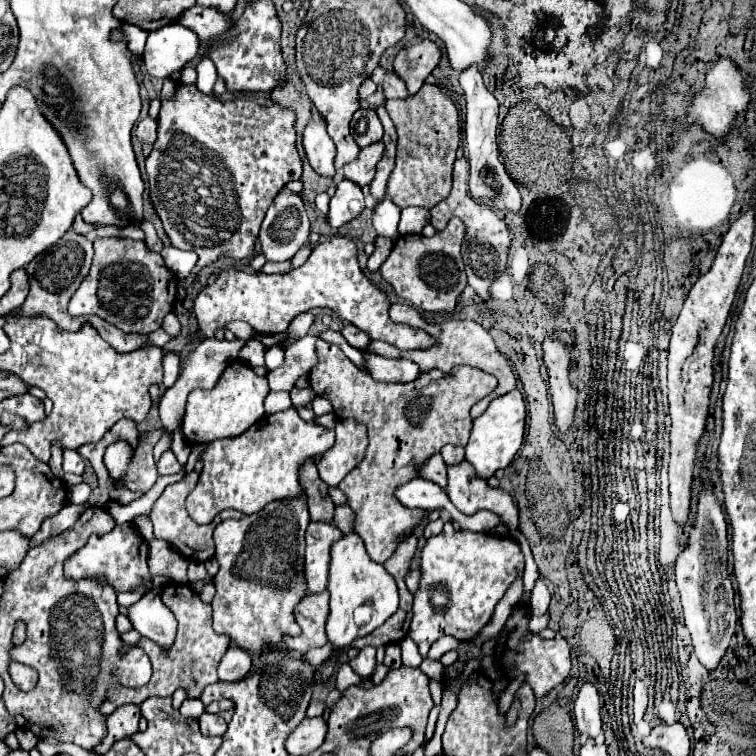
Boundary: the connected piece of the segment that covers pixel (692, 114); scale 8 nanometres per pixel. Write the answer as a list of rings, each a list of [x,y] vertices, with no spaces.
[[[721,58],[711,72],[707,72],[707,86],[701,94],[695,96],[693,106],[687,110],[687,122],[699,122],[709,134],[713,136],[725,136],[735,120],[737,114],[741,114],[749,104],[749,90],[745,86],[745,74],[741,74],[735,64],[727,58]]]

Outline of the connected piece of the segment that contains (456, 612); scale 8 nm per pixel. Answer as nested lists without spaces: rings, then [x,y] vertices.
[[[451,522],[445,524],[439,536],[427,540],[421,554],[421,588],[415,594],[413,602],[413,622],[409,636],[419,646],[419,652],[425,656],[435,640],[445,634],[451,634],[460,641],[469,641],[479,634],[479,630],[491,620],[495,604],[503,598],[507,588],[517,576],[517,568],[523,568],[523,554],[511,538],[493,538],[493,534],[479,534],[469,530],[453,530]]]

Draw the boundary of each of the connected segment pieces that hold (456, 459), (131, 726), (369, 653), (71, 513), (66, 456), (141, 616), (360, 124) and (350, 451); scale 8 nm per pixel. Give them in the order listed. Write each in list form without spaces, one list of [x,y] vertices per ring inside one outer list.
[[[445,446],[443,452],[441,452],[441,456],[445,458],[445,462],[449,466],[455,466],[455,464],[461,464],[465,460],[465,450],[459,448],[459,446]]]
[[[135,704],[119,706],[113,714],[107,716],[107,736],[95,748],[95,752],[105,754],[111,748],[111,744],[115,744],[117,740],[137,734],[139,732],[139,718],[141,718],[139,706],[135,706]]]
[[[367,646],[361,650],[361,654],[349,662],[353,672],[357,676],[361,676],[361,680],[369,680],[375,672],[375,666],[377,666],[377,660],[375,660],[375,648],[373,646]]]
[[[71,502],[65,504],[65,508],[61,508],[59,514],[47,518],[47,520],[43,522],[43,526],[31,536],[31,546],[37,546],[37,544],[41,544],[45,538],[55,536],[55,534],[61,534],[61,532],[65,532],[67,528],[75,526],[75,522],[79,520],[79,514],[83,514],[83,512],[85,512],[87,508],[91,508],[91,506],[93,506],[93,504],[89,504],[89,502],[85,502],[85,504],[81,504],[81,506],[71,504]]]
[[[77,450],[63,452],[63,470],[69,474],[83,474],[85,472],[85,460],[79,456]]]
[[[155,592],[145,594],[137,604],[129,608],[129,620],[141,636],[157,642],[163,650],[171,648],[175,642],[177,620]]]
[[[357,110],[353,114],[353,120],[351,120],[351,132],[361,148],[379,142],[383,138],[383,126],[377,118],[377,112]]]
[[[355,420],[337,422],[337,440],[335,446],[325,452],[319,462],[319,476],[325,484],[337,486],[353,468],[363,462],[367,448],[367,428]]]

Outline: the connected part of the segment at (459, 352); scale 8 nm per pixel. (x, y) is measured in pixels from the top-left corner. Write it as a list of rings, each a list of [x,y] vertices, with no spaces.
[[[399,302],[399,304],[393,304],[393,306],[389,308],[389,316],[391,316],[391,320],[393,320],[395,324],[407,324],[407,326],[425,330],[429,336],[435,336],[435,338],[437,338],[437,344],[433,344],[431,348],[425,348],[425,350],[403,352],[403,350],[399,350],[399,348],[395,348],[395,346],[387,344],[387,342],[383,342],[383,340],[373,340],[367,350],[377,352],[377,354],[381,354],[381,356],[389,356],[389,358],[409,358],[409,360],[415,360],[415,362],[419,364],[421,372],[427,372],[427,370],[431,370],[431,368],[441,368],[443,372],[449,372],[453,366],[469,364],[469,366],[481,368],[483,372],[493,374],[493,376],[499,380],[499,386],[497,386],[491,394],[483,398],[481,402],[477,402],[477,404],[471,408],[471,416],[473,416],[473,418],[477,418],[477,416],[487,408],[487,404],[489,404],[493,398],[503,396],[503,394],[507,394],[511,388],[517,386],[517,378],[515,378],[515,372],[513,372],[509,360],[507,360],[505,356],[501,356],[501,352],[497,350],[497,346],[495,346],[491,334],[489,334],[487,330],[483,330],[477,322],[473,322],[473,320],[451,320],[451,322],[443,322],[443,324],[427,324],[427,322],[419,316],[419,312],[417,312],[415,308],[411,308],[411,306],[407,306],[407,304],[401,304],[401,302]]]

